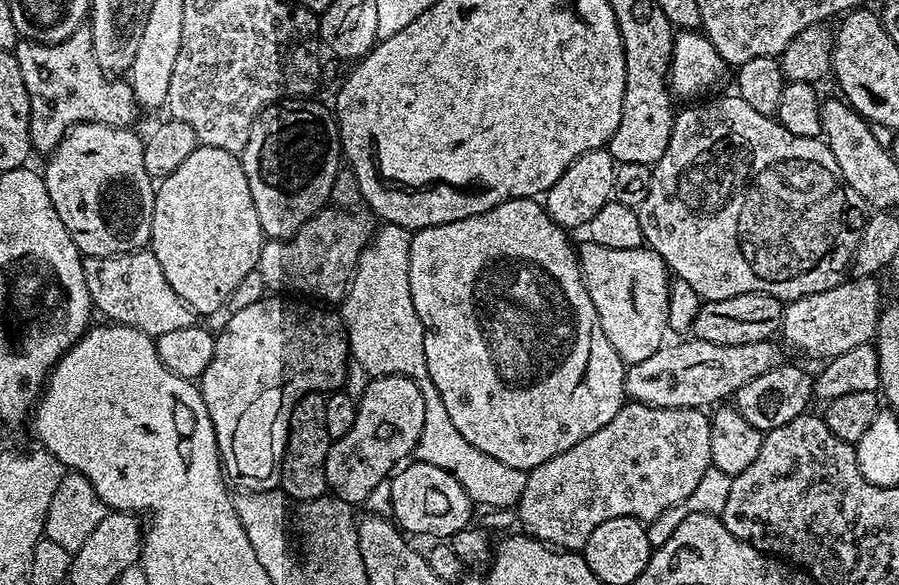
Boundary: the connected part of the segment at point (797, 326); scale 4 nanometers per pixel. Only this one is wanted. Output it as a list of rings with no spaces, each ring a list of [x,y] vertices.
[[[876,276],[845,279],[837,288],[827,288],[818,294],[803,296],[784,304],[783,343],[805,352],[808,356],[831,358],[854,350],[854,346],[869,343],[876,335],[882,303]]]

